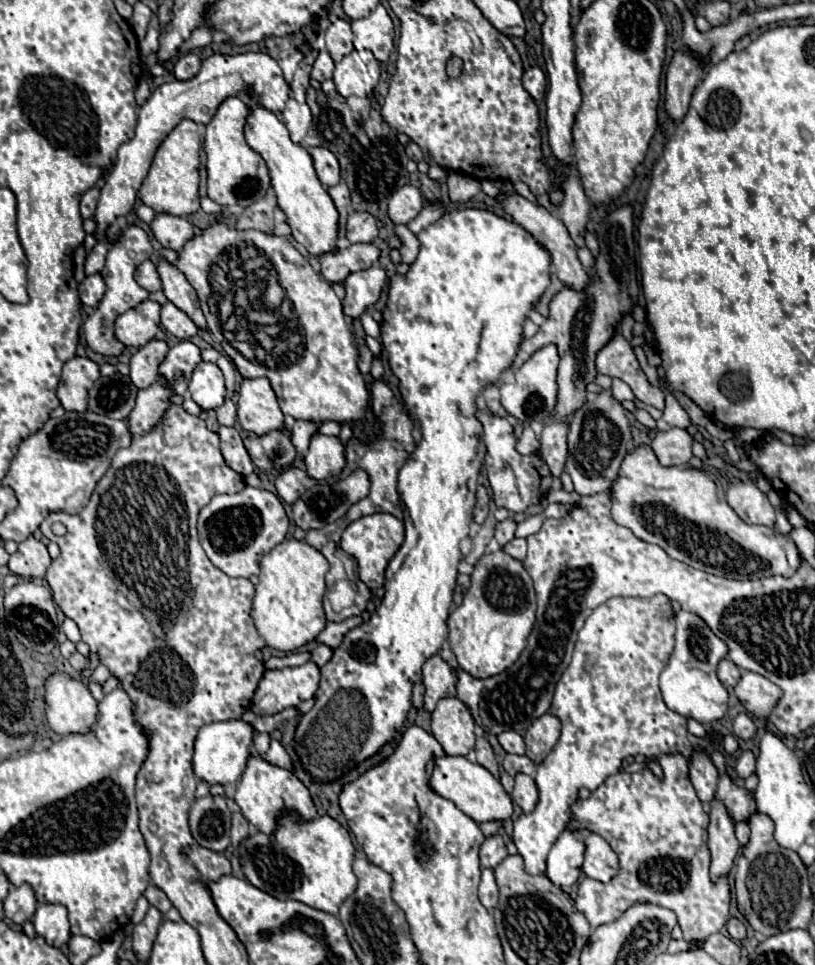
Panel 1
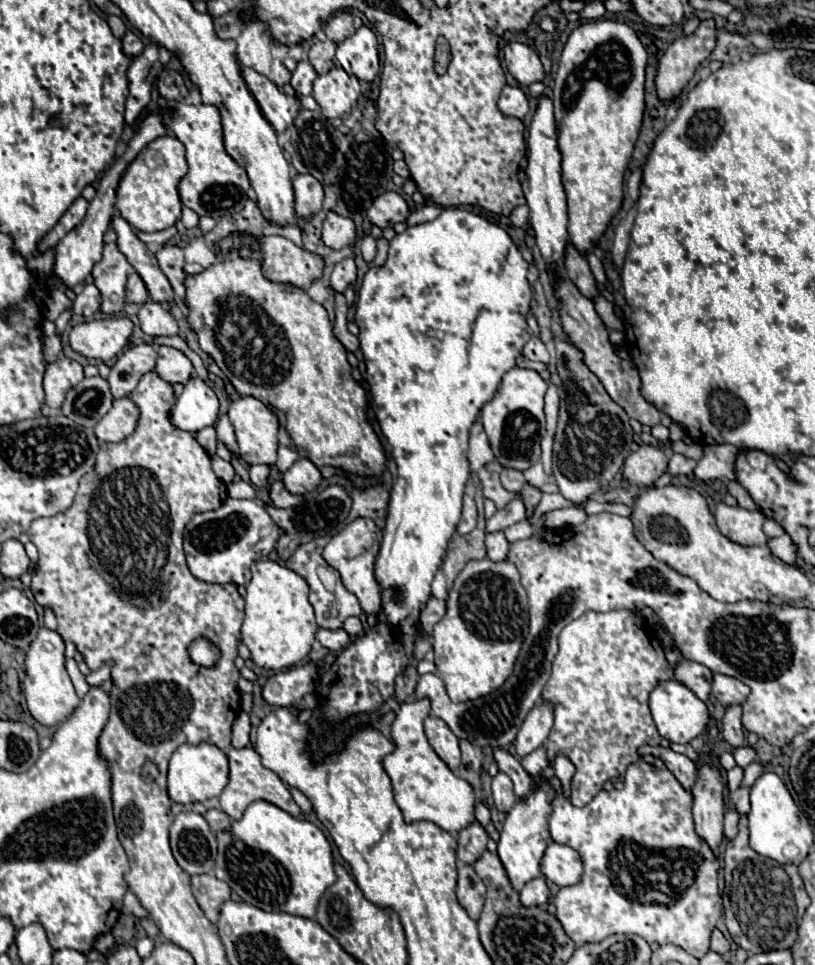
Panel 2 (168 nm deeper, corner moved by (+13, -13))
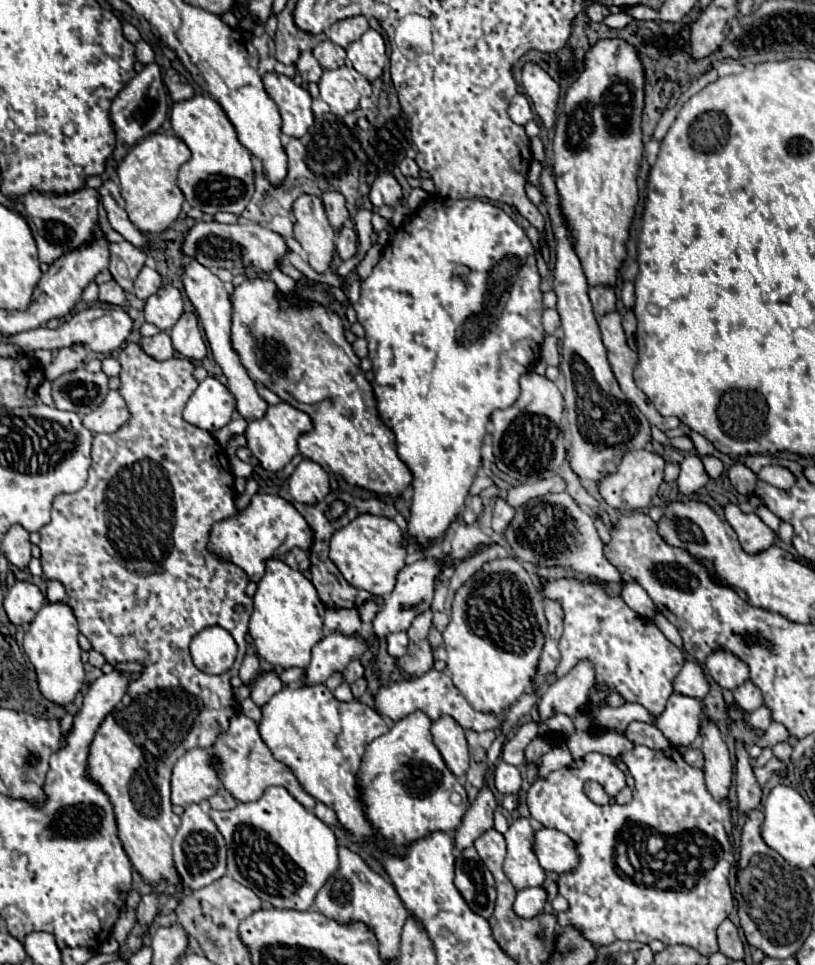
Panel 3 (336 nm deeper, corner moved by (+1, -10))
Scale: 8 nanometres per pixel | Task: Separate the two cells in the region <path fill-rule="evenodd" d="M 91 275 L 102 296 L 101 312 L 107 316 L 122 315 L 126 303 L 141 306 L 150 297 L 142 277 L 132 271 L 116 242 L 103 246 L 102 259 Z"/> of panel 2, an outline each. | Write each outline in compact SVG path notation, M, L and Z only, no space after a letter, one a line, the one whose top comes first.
M115 243L103 246L103 256L94 265L91 273L96 288L102 296L101 312L107 316L117 316L124 313L126 304L125 286L132 268L126 257L120 253Z
M130 272L125 286L126 303L137 303L141 306L142 303L148 301L149 297L148 289L144 281L142 281L142 277L138 275L138 272Z

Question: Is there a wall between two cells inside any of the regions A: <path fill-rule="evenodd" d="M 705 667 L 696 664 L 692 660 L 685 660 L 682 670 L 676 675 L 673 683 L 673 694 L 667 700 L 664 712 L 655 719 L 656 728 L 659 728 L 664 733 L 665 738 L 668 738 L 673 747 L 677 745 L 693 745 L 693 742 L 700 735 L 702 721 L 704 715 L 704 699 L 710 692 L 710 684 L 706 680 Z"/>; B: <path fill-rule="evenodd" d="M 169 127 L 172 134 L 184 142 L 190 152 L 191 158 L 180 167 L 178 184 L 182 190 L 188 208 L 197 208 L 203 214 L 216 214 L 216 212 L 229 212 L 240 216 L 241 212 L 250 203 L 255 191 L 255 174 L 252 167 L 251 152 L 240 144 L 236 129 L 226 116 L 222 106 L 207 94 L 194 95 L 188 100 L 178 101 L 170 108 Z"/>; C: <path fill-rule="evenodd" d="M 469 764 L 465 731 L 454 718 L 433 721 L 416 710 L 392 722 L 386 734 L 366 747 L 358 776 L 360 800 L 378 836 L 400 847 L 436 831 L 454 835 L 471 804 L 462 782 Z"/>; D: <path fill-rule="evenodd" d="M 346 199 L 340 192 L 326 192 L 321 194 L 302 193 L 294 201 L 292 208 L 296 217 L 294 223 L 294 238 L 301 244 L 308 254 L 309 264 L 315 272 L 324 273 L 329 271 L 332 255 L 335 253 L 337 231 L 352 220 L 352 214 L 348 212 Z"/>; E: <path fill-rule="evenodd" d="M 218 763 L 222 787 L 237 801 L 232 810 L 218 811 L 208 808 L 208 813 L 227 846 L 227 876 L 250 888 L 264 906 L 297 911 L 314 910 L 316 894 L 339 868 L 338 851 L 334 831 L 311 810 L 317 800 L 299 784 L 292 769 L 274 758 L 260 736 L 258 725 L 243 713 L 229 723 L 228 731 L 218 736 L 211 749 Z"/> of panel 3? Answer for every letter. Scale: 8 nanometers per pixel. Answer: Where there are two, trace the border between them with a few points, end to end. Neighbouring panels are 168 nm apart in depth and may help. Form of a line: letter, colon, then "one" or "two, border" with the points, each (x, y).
A: two, border (674, 691), (688, 695), (701, 699)
B: one
C: two, border (433, 721), (430, 727), (433, 744), (447, 767), (461, 780)
D: two, border (320, 194), (329, 224), (336, 231)
E: two, border (237, 803), (254, 801), (270, 785), (281, 785), (310, 811)

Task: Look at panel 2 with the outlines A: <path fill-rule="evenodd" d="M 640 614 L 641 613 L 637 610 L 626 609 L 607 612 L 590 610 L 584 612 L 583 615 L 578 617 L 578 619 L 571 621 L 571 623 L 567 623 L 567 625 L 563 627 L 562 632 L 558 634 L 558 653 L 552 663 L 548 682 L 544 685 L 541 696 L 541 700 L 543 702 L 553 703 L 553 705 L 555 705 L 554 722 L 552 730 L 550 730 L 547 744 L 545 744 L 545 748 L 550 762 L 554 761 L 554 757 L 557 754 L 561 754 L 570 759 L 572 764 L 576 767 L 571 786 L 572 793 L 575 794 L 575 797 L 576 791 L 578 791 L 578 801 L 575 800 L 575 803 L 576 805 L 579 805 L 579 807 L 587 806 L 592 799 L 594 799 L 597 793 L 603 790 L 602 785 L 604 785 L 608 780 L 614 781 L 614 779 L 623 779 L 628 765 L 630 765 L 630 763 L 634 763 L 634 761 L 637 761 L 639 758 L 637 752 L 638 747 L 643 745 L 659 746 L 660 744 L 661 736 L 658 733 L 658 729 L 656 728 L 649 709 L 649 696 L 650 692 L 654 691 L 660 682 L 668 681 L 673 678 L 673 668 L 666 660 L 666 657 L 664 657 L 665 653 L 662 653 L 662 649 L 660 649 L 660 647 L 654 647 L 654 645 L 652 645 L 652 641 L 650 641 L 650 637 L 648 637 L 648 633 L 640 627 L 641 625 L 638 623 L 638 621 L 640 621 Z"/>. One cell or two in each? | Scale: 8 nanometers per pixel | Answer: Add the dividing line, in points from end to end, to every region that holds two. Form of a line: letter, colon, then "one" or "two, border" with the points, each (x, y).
A: one

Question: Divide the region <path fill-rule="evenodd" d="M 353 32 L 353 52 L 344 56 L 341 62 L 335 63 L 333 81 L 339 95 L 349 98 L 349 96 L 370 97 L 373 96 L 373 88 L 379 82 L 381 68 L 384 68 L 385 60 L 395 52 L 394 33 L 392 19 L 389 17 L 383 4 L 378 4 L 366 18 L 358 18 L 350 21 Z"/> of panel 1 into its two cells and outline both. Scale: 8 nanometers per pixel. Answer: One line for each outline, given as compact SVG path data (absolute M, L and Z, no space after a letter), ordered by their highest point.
M378 4L366 18L350 21L353 32L354 49L373 53L380 64L395 52L392 19L383 4Z
M353 49L341 62L335 63L333 81L338 94L345 98L373 96L381 68L384 68L383 64L376 60L373 53Z

